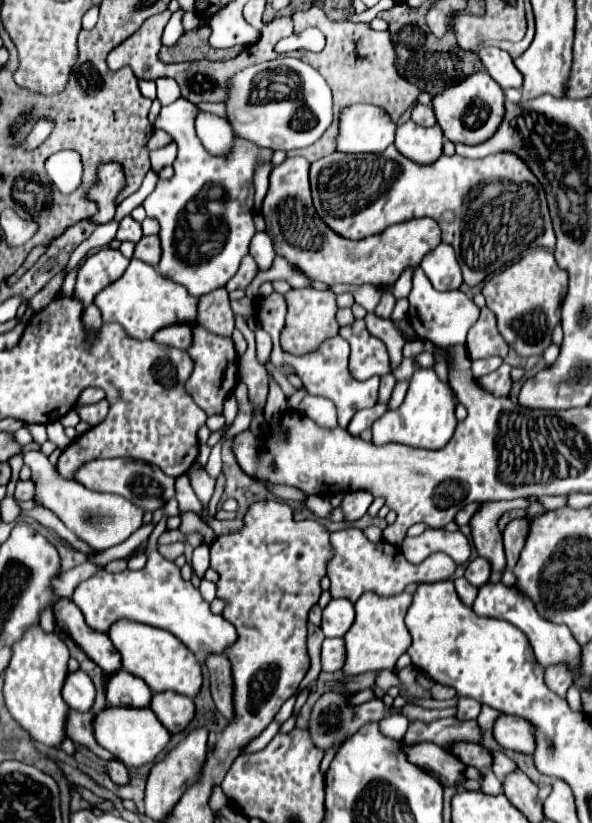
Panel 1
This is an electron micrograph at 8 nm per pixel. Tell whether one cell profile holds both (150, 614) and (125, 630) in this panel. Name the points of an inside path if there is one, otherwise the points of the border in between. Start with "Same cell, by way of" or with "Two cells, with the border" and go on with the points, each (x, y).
Two cells, with the border (108, 632), (111, 625), (115, 624), (115, 621), (136, 621), (137, 623), (144, 623), (145, 625), (158, 627), (172, 633), (194, 653)

